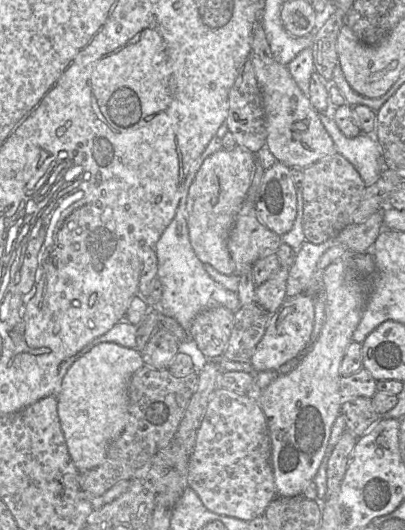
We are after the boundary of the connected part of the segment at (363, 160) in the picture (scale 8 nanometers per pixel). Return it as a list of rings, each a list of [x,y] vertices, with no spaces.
[[[319,113],[319,117],[337,152],[354,166],[366,186],[376,183],[382,171],[382,155],[375,132],[361,133],[357,137],[348,138],[341,132],[334,118],[324,113]]]

